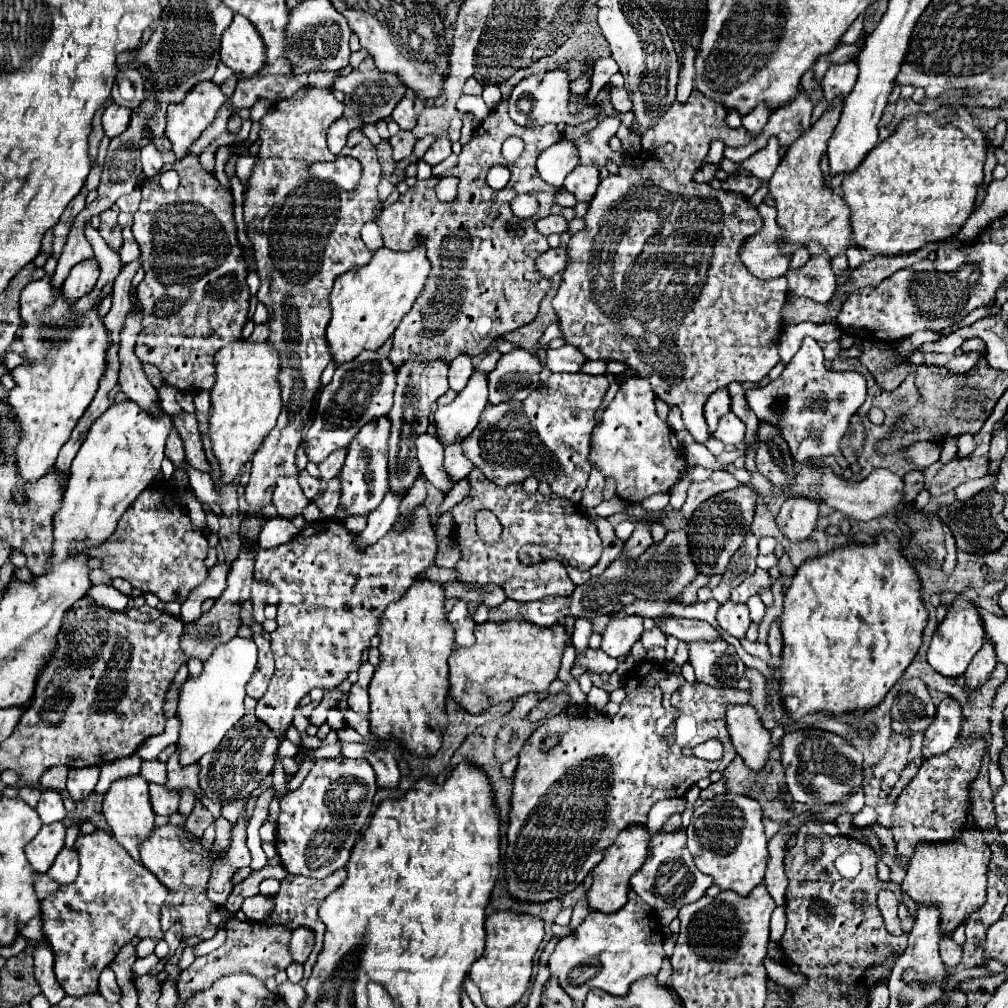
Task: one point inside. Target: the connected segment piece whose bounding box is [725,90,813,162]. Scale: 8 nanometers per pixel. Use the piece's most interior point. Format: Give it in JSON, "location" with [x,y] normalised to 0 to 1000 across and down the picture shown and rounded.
{"location":[781,121]}

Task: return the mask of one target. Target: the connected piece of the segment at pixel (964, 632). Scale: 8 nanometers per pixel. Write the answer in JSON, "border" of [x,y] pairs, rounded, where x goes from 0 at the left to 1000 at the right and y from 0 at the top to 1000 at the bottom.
{"border":[[[951,589],[943,599],[938,615],[930,621],[926,629],[920,657],[936,671],[953,671],[957,669],[957,663],[963,659],[965,651],[973,645],[975,633],[977,633],[977,625],[975,625],[971,601],[965,595],[961,595],[957,589]]]}

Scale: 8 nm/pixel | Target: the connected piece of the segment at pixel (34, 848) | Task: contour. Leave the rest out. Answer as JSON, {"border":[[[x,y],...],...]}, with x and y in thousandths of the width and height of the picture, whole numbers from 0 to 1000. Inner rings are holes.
{"border":[[[53,815],[53,817],[45,817],[39,827],[27,837],[25,847],[27,853],[31,855],[33,863],[37,863],[39,867],[47,865],[57,849],[57,845],[64,839],[64,817],[63,815]]]}

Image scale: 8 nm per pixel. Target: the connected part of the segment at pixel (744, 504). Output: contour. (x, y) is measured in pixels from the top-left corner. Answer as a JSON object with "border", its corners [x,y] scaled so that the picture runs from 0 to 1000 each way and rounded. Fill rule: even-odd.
{"border":[[[733,482],[729,486],[705,492],[688,508],[688,512],[682,518],[682,530],[686,538],[688,558],[691,560],[695,569],[705,571],[719,567],[727,548],[737,540],[739,530],[745,524],[749,502],[751,502],[751,488],[743,482]]]}

